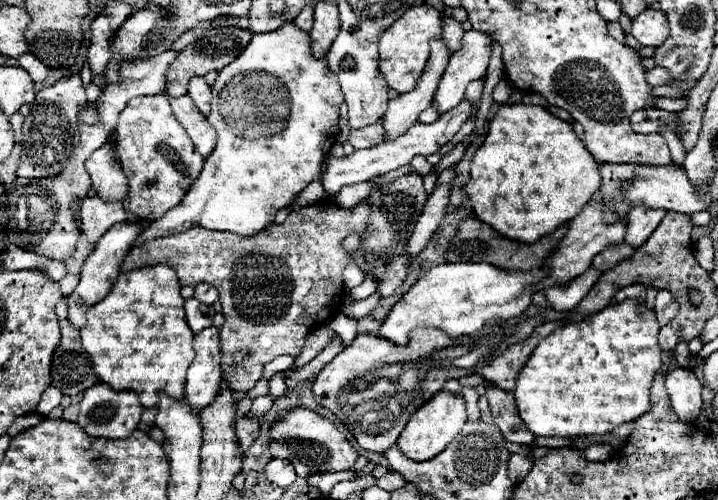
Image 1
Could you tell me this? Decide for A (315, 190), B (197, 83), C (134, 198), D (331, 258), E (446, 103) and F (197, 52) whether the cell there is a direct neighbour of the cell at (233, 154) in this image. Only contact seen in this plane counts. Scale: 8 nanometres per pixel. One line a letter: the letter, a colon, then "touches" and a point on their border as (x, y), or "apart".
A: touches (303, 189)
B: touches (210, 101)
C: touches (183, 196)
D: touches (205, 227)
E: apart
F: touches (238, 55)

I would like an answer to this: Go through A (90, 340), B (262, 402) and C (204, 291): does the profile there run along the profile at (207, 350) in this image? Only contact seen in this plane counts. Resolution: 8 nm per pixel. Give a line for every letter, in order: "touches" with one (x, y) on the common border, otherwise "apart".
A: touches (189, 365)
B: apart
C: apart

